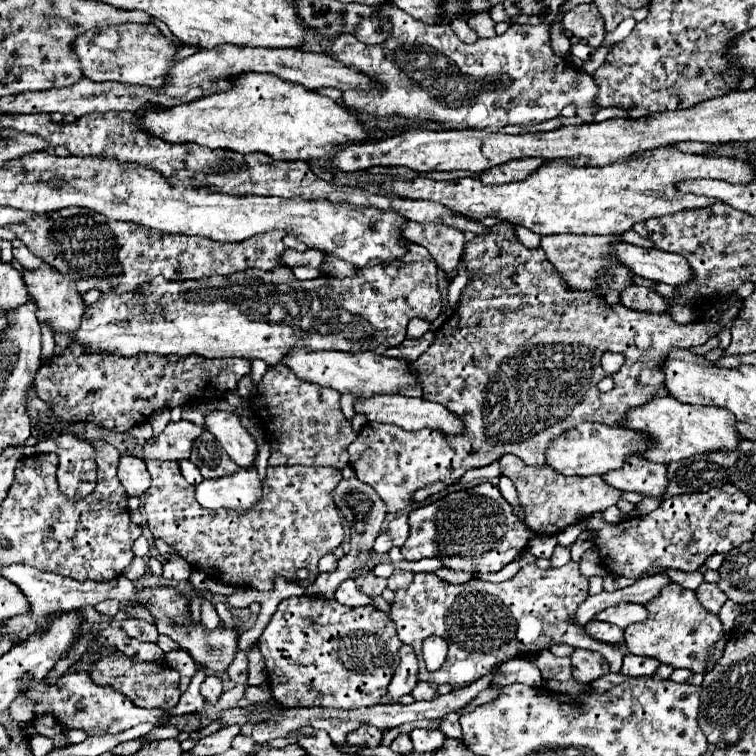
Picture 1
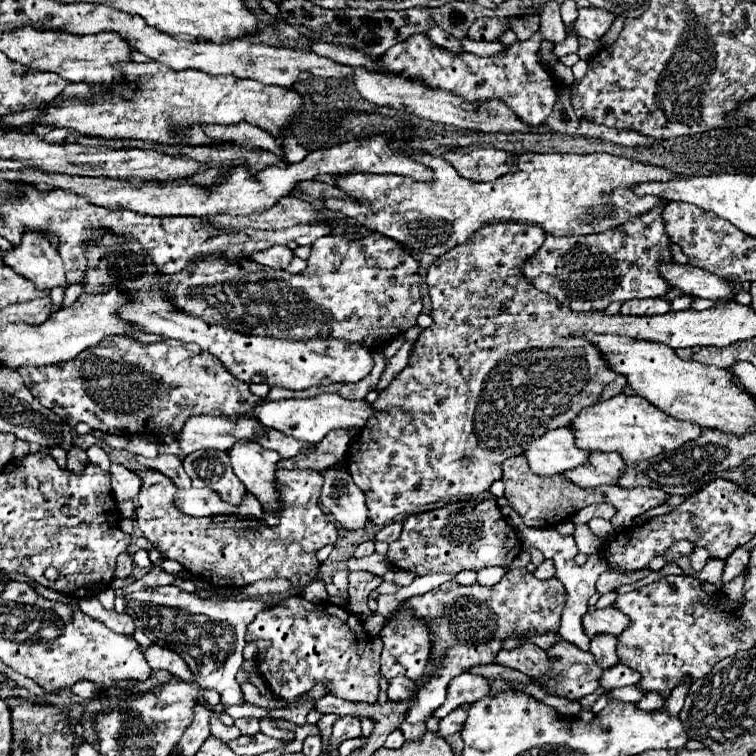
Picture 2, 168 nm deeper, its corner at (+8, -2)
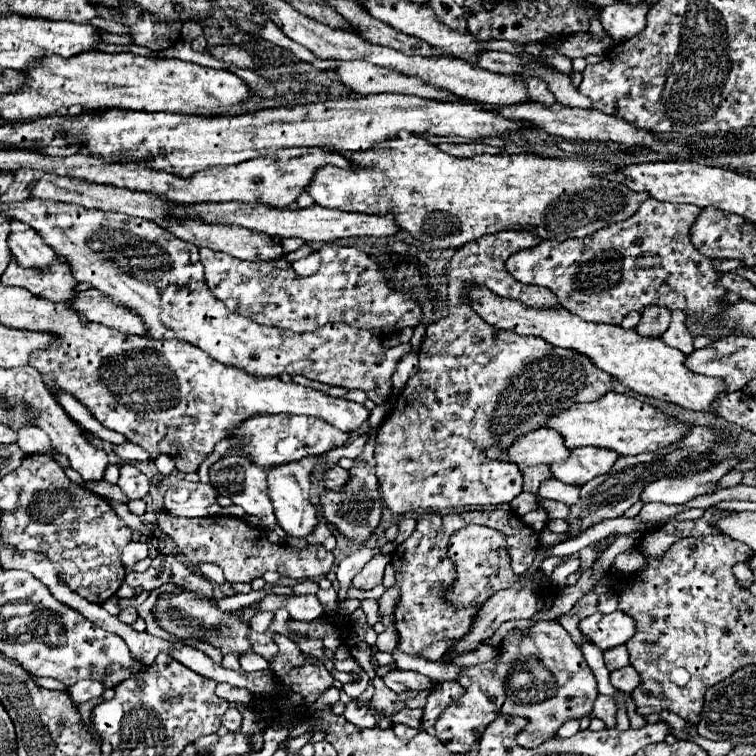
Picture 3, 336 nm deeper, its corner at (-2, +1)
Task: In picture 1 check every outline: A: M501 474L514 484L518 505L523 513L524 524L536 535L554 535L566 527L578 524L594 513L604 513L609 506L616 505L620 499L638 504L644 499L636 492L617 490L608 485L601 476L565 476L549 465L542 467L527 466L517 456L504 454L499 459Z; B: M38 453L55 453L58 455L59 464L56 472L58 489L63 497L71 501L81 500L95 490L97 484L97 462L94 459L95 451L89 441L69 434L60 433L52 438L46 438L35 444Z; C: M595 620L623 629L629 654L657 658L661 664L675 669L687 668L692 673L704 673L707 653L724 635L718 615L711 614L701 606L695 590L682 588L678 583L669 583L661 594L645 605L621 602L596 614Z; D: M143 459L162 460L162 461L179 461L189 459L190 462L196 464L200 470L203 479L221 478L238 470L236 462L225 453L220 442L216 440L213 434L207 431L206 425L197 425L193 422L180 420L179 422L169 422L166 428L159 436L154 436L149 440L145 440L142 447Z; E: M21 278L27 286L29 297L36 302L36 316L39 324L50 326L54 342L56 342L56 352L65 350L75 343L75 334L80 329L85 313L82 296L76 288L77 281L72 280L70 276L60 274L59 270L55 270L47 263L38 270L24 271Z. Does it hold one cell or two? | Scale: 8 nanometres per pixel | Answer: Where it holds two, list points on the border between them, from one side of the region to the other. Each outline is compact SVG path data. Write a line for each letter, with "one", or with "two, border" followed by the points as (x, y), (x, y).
A: one
B: one
C: two, border (645, 605), (647, 617), (643, 621), (634, 622), (623, 629)
D: two, border (206, 431), (191, 444), (189, 458)
E: one

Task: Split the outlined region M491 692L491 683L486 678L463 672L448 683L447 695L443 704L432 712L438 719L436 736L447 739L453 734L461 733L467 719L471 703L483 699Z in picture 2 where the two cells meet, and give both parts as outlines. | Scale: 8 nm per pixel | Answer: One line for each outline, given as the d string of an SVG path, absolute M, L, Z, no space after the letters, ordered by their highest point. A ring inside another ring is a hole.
M463 672L448 683L447 695L443 704L432 712L439 720L448 716L454 709L483 699L491 692L491 683L486 678Z
M471 704L460 706L454 709L453 712L450 712L445 718L439 719L438 732L435 733L436 736L447 739L449 736L453 736L453 734L461 733L470 706Z

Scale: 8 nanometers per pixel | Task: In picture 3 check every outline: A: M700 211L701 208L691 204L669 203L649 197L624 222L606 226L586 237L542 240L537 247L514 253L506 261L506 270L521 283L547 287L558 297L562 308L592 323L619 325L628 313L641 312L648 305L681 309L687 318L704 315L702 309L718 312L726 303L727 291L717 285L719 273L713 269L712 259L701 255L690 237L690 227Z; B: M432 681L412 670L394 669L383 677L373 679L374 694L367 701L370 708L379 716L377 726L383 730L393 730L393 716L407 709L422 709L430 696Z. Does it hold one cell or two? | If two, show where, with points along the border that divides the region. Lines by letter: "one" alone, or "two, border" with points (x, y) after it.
A: one
B: two, border (381, 678), (389, 688), (396, 692), (414, 691), (429, 687)

